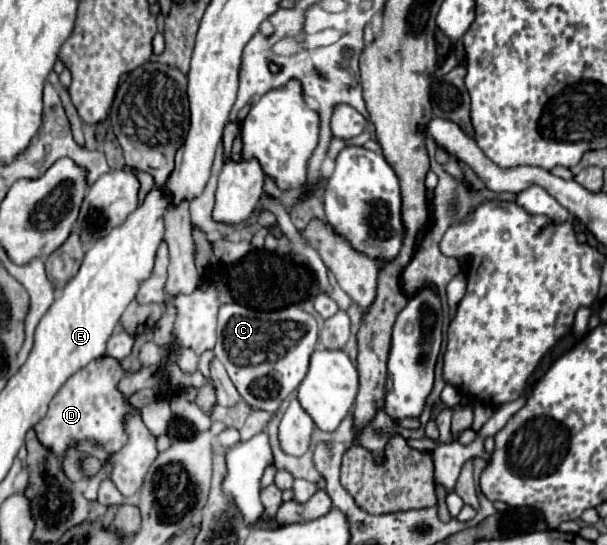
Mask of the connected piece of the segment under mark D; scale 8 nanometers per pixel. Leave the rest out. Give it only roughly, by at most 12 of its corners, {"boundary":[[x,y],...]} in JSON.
{"boundary":[[103,355],[77,371],[33,429],[61,461],[87,441],[107,455],[125,445],[137,413]]}

